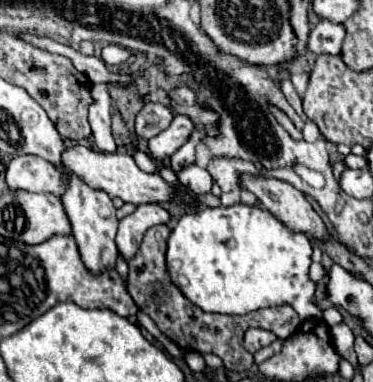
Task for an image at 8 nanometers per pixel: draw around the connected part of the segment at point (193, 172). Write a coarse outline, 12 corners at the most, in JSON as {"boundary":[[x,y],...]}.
{"boundary":[[197,164],[183,168],[177,176],[197,196],[209,194],[211,176]]}

